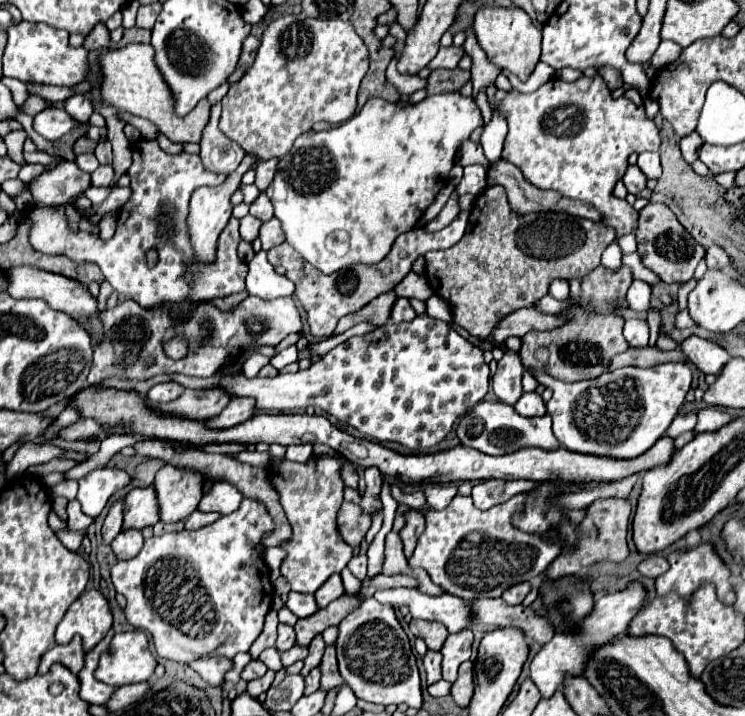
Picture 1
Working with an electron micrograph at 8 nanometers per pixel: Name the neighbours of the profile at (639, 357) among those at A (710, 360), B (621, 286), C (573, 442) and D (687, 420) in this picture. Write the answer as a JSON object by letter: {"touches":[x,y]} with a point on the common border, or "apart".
{"A":{"touches":[683,353]},"B":{"touches":[615,355]},"C":{"touches":[648,366]},"D":"apart"}

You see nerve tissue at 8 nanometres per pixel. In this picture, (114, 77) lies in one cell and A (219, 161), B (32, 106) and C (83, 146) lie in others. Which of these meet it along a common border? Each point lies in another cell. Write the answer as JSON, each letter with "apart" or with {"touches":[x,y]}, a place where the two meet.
{"A":{"touches":[206,124]},"B":"apart","C":"apart"}

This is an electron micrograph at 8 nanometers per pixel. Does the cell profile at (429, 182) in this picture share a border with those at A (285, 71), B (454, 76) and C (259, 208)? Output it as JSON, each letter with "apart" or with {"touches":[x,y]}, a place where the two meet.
{"A":{"touches":[294,142]},"B":{"touches":[442,93]},"C":{"touches":[270,202]}}

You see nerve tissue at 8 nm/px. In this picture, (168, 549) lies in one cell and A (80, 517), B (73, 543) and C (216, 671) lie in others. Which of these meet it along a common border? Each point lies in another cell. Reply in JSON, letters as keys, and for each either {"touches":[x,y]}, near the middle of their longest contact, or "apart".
{"A":"apart","B":"apart","C":{"touches":[209,656]}}

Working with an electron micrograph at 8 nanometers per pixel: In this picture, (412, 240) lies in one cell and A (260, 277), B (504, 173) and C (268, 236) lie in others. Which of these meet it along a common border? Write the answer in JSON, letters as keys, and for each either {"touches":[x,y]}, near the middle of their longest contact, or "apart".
{"A":{"touches":[292,283]},"B":"apart","C":{"touches":[276,245]}}

